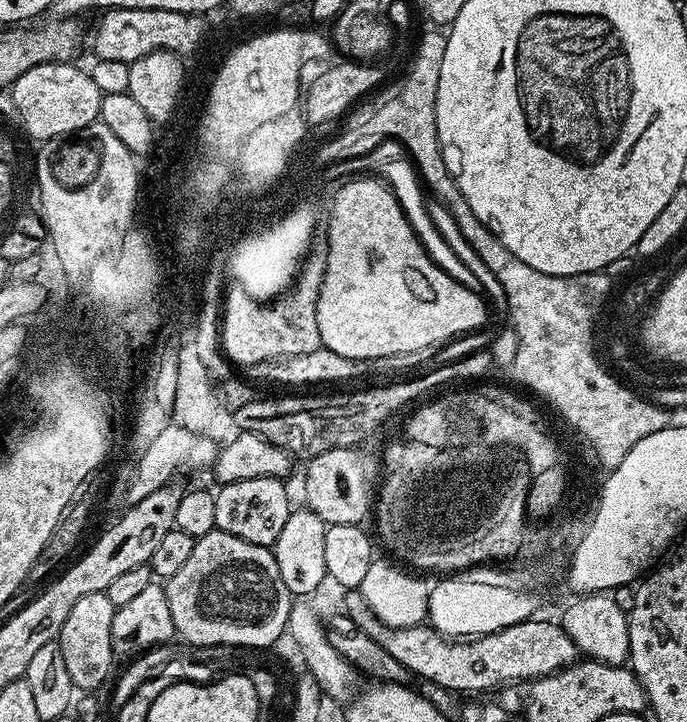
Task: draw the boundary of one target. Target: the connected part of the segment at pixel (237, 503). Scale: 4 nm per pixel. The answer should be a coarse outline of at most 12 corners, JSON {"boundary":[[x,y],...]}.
{"boundary":[[283,479],[215,493],[216,528],[272,548],[290,511]]}

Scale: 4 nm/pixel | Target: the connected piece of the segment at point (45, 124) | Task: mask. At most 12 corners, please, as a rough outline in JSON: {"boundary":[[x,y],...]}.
{"boundary":[[72,62],[10,86],[36,142],[97,123],[102,93]]}

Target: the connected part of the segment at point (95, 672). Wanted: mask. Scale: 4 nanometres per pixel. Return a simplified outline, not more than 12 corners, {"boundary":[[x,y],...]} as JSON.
{"boundary":[[107,592],[86,594],[60,627],[66,674],[96,690],[112,668]]}

